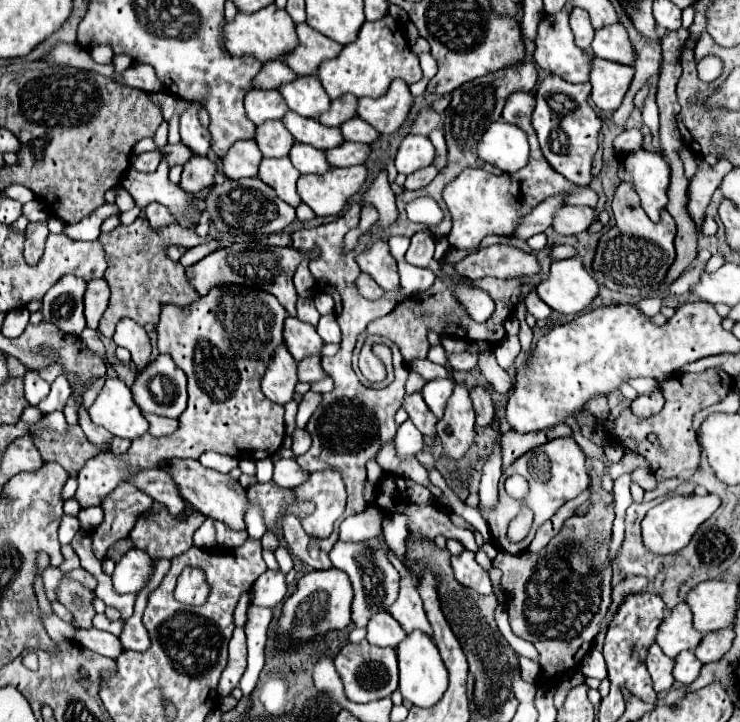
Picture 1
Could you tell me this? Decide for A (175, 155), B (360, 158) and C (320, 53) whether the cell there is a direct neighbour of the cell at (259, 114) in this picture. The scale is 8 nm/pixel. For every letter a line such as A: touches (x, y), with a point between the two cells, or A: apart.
A: apart
B: apart
C: apart

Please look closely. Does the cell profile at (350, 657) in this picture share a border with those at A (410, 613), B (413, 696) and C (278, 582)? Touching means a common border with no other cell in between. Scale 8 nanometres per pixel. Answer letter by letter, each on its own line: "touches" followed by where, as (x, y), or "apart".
A: apart
B: touches (398, 669)
C: apart

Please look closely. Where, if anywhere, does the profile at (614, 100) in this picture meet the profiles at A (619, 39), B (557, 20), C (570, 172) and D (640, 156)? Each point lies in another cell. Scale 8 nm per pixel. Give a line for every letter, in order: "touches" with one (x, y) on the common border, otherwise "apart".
A: touches (614, 61)
B: touches (590, 69)
C: touches (590, 88)
D: apart

